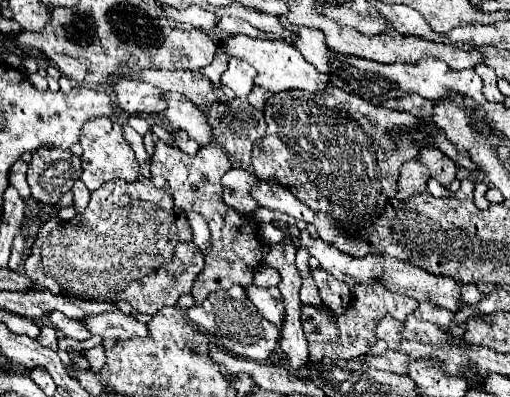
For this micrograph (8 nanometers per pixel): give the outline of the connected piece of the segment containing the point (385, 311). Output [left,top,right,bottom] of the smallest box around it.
[301,281,419,363]

